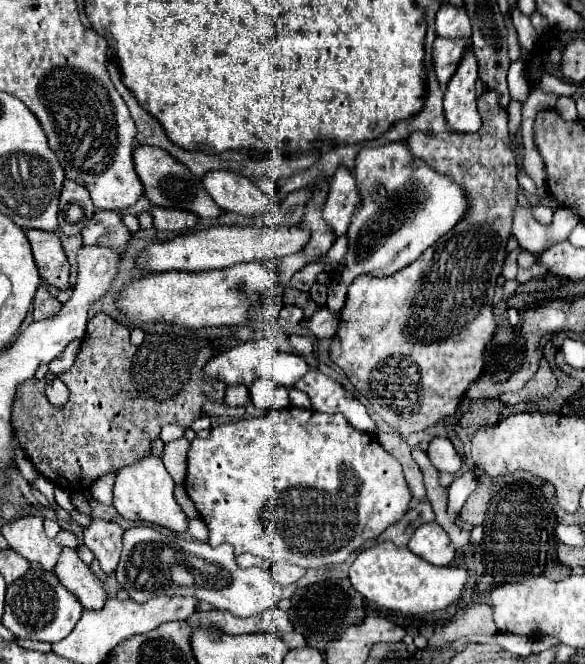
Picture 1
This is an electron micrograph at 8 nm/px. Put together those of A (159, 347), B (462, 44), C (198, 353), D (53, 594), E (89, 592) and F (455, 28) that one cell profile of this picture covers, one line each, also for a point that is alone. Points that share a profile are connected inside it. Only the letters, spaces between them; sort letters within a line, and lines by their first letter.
A C
B
D
E
F

